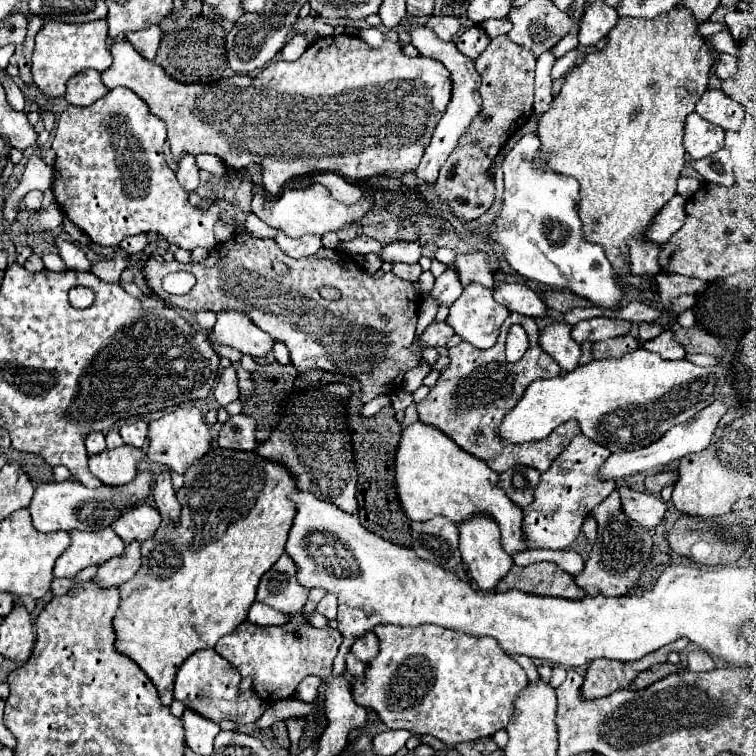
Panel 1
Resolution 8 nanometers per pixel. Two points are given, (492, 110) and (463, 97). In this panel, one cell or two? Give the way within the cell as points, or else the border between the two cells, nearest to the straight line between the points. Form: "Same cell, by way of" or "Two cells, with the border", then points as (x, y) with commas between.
Two cells, with the border (451, 152), (458, 146), (461, 136), (467, 132), (471, 122), (483, 109), (480, 95), (482, 79), (480, 79), (480, 74), (476, 71), (475, 61)

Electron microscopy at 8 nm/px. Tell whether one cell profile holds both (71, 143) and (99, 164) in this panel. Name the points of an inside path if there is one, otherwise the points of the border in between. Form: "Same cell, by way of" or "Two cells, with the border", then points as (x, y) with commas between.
Same cell, by way of (78, 150)

